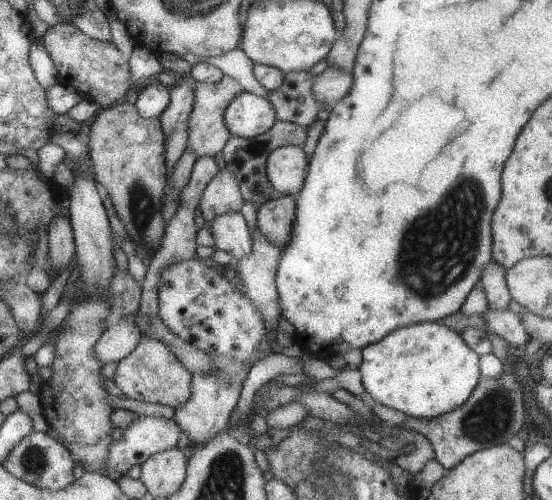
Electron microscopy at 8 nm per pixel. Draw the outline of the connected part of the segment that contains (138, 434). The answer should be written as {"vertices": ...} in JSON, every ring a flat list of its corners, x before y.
{"vertices":[[152,416,135,418,129,424,129,428,124,428,124,430,121,440,113,441,109,444,109,456,107,456,107,462,105,462,105,475,114,481,127,476,127,471,132,466,135,466,135,464,142,465,149,456,153,456,156,452,175,448,181,434,181,429,175,423,174,418,168,419]]}

